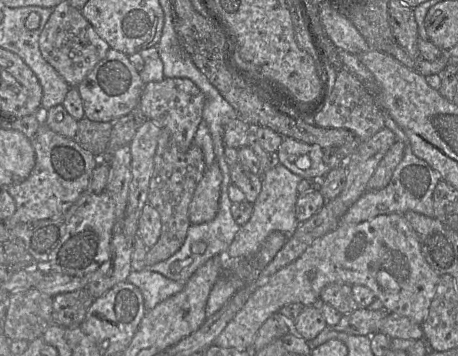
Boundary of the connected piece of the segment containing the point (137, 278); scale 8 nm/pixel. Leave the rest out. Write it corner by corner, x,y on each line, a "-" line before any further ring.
147,268
142,271
131,270
126,282
136,286
141,291
147,311
181,292
186,284
185,282
170,280

